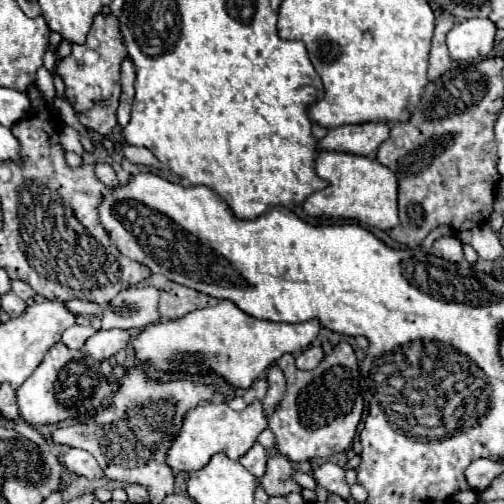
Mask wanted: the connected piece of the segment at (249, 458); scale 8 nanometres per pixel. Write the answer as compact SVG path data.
M255 443L255 445L239 459L239 463L241 463L249 473L253 473L257 479L261 479L263 473L265 473L265 465L267 465L267 451L265 451L265 447L263 447L261 443Z

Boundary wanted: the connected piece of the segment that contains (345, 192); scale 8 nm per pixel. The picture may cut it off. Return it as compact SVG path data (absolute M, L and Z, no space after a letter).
M319 151L315 161L315 173L329 183L329 187L309 195L303 203L303 213L323 219L353 219L361 225L375 229L393 229L399 225L397 215L397 179L373 157L361 157L351 153Z

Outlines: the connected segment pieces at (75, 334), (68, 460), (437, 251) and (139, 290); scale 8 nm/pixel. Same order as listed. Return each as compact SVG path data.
M73 325L61 335L61 343L65 343L69 349L81 349L83 341L87 341L87 337L93 333L95 329L91 325Z
M69 449L63 457L63 465L69 473L75 473L75 475L83 475L89 479L101 479L103 477L95 457L91 457L91 453L87 453L83 449Z
M455 237L437 239L431 247L431 253L435 257L441 257L441 259L447 259L453 263L463 263L463 247L461 247L459 239L455 239Z
M131 287L121 293L117 293L111 301L111 307L101 315L103 329L143 329L155 321L159 321L159 311L157 311L157 301L159 301L159 291L155 287Z

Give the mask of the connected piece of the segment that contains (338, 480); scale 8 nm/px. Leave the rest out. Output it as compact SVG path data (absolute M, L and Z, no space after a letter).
M323 463L313 471L313 479L317 481L317 485L321 485L323 489L327 489L329 493L341 495L343 499L351 497L349 493L349 485L345 481L345 471L335 465L335 463Z

